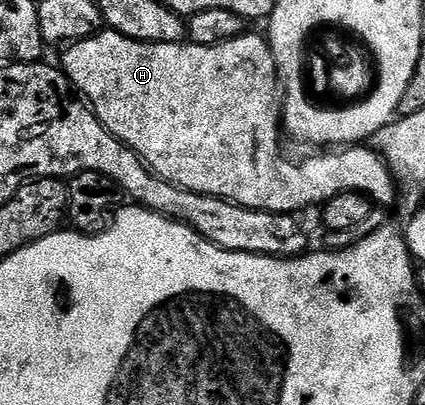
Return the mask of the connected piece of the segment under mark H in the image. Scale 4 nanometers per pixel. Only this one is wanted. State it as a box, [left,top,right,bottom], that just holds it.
[62,30,397,214]

